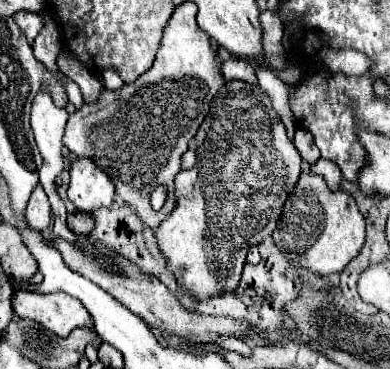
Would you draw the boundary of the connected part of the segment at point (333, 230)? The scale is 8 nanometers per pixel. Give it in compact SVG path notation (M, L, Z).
M304 171L296 191L292 191L284 205L284 213L272 237L278 249L292 255L294 263L316 275L328 275L340 273L360 253L366 241L366 227L350 193L332 193L320 175Z

